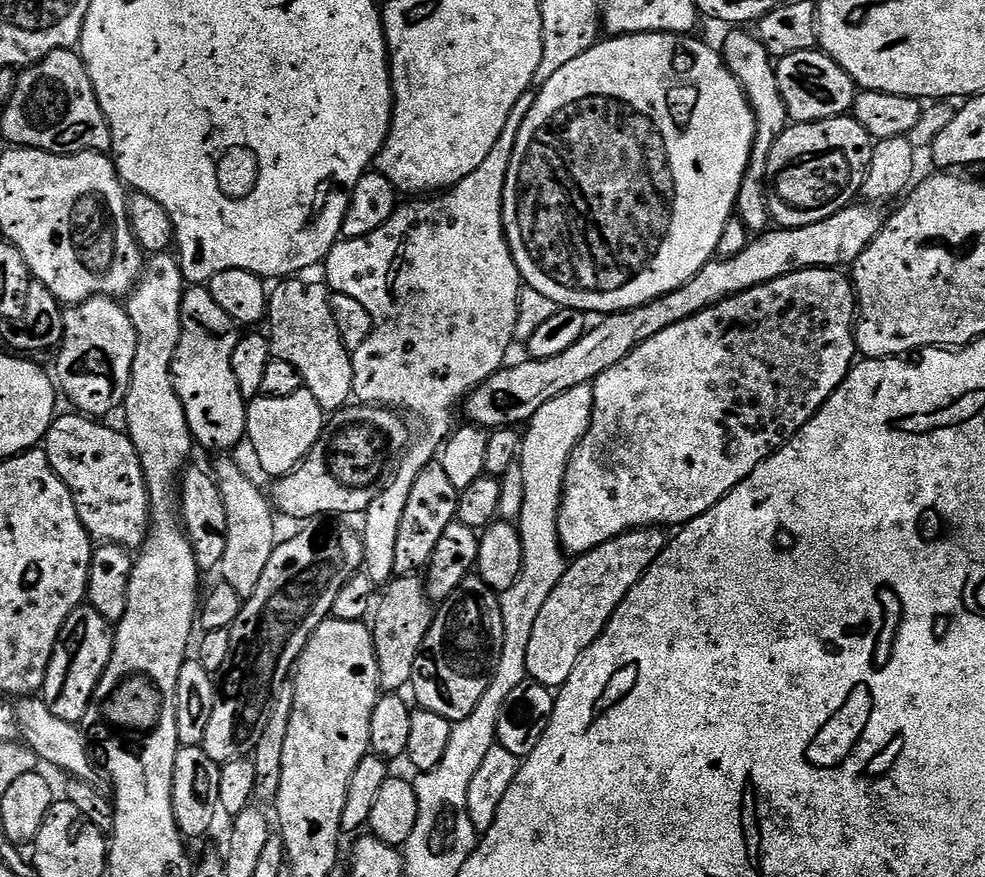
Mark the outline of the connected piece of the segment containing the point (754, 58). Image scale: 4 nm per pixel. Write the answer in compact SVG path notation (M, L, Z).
M732 30L724 40L722 55L724 65L734 74L736 81L742 86L746 98L752 107L756 119L756 141L750 154L750 162L746 174L742 178L742 186L738 190L735 215L745 226L749 233L763 234L769 231L770 217L768 215L768 159L770 150L774 150L774 142L788 129L790 119L786 102L778 88L778 78L774 67L773 57L768 55L762 42L748 30Z

